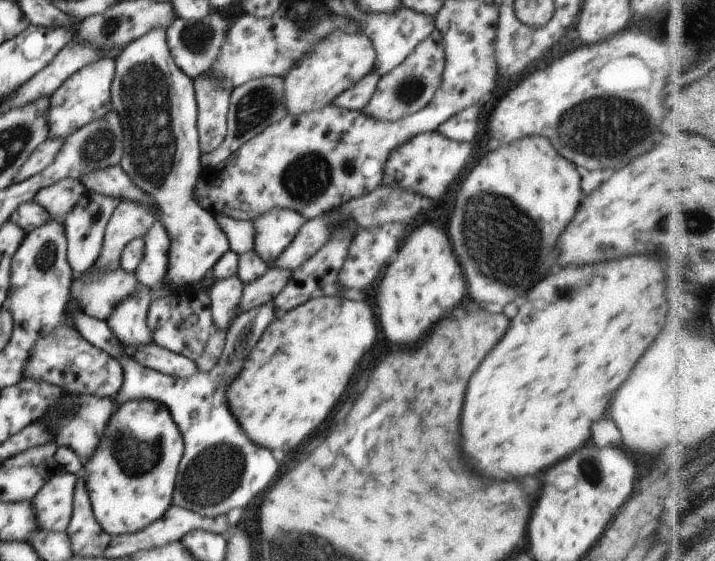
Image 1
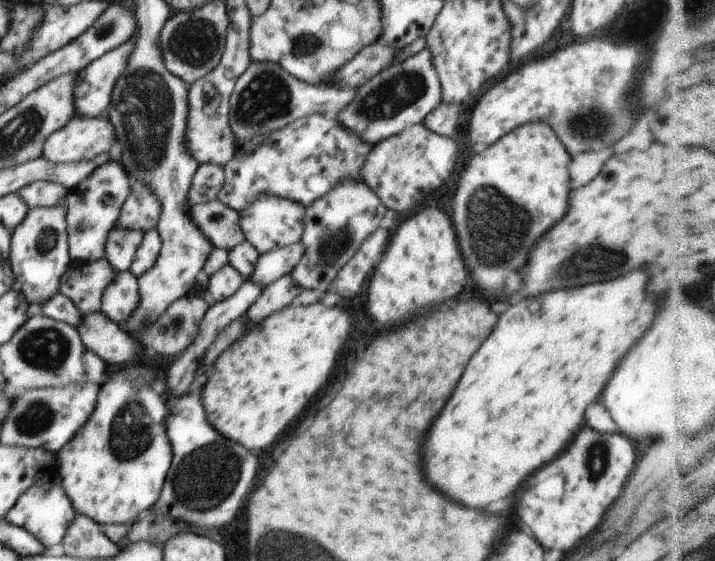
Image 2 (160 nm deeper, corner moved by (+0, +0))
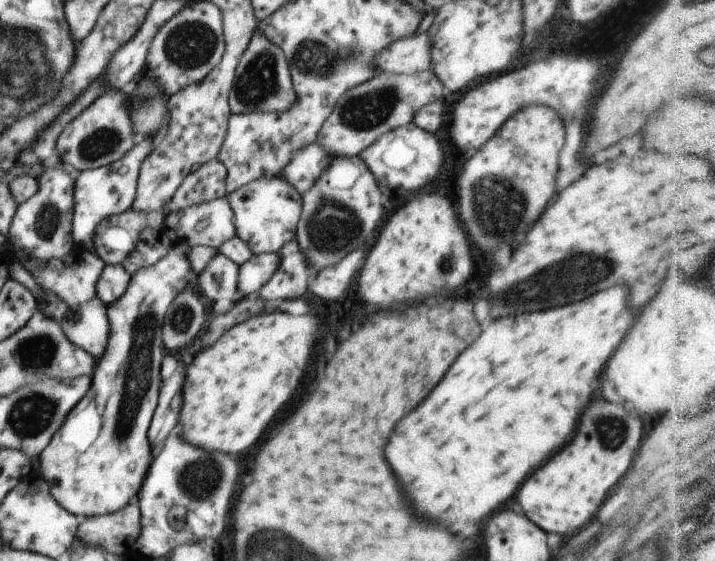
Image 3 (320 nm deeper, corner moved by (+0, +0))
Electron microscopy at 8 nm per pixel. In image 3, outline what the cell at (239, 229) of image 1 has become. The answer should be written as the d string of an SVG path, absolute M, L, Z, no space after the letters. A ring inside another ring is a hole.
M226 196L169 212L161 218L159 229L168 235L174 246L185 248L204 245L218 250L223 242L237 234L234 213Z

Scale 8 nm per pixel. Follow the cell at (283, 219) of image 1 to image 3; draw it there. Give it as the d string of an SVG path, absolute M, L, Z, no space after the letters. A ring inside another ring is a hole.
M282 175L257 178L227 193L226 197L234 213L236 235L250 247L254 255L277 253L287 242L296 239L302 197Z

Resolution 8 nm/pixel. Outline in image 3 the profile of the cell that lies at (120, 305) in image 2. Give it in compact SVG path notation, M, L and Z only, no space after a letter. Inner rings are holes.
M107 264L96 283L97 297L107 306L126 292L131 274L120 264Z

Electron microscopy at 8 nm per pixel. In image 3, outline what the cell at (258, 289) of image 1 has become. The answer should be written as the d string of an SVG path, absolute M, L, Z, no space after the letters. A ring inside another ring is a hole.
M180 362L176 372L170 376L170 380L164 384L164 388L160 392L158 408L156 408L152 424L150 424L148 438L154 454L162 450L167 436L178 430L178 410L182 404L182 398L180 398L182 382L184 382L184 366Z

